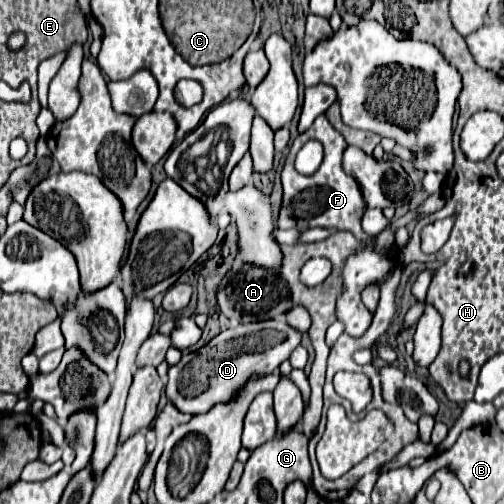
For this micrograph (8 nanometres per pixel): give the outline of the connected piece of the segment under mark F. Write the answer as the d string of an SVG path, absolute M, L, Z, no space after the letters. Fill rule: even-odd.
M319 116L313 126L299 134L293 144L289 146L289 154L285 158L285 166L281 170L281 184L283 184L283 202L277 218L279 228L297 228L297 230L307 230L307 228L335 228L335 230L349 230L355 232L357 240L365 244L369 236L361 228L361 216L365 212L365 202L359 192L359 186L351 176L347 176L341 168L341 156L343 148L347 148L347 142L343 136L329 124L325 116ZM307 140L319 140L325 150L325 158L319 166L319 170L313 176L303 176L295 170L293 160L297 150L307 142Z

